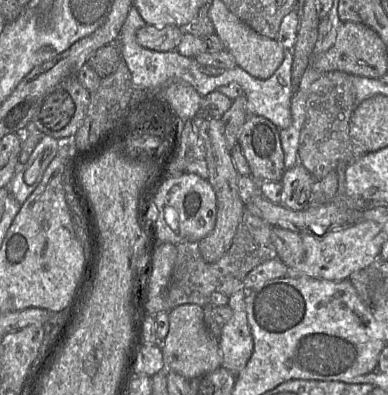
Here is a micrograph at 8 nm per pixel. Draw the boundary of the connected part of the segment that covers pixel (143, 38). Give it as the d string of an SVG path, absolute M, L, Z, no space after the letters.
M148 24L136 32L136 40L140 46L159 52L176 51L182 36L183 28L174 25L157 28Z

